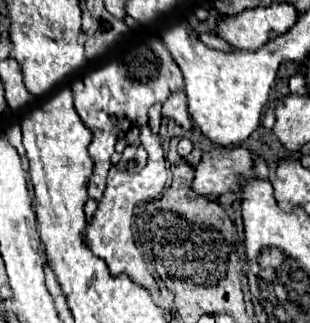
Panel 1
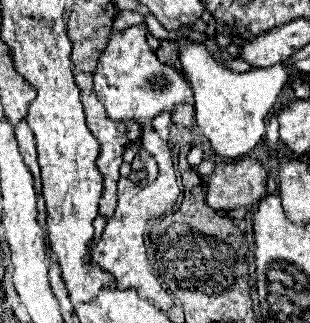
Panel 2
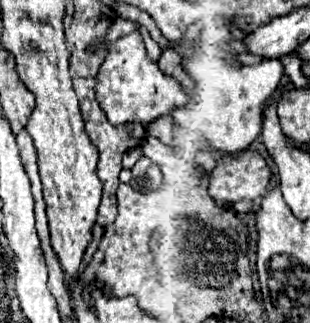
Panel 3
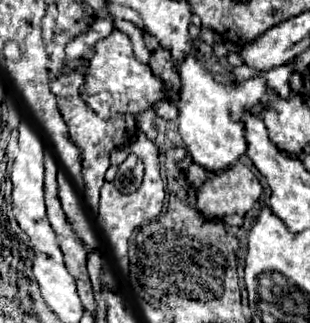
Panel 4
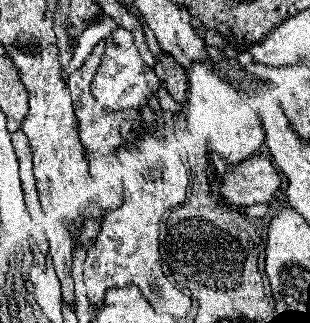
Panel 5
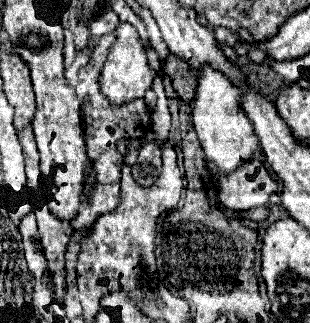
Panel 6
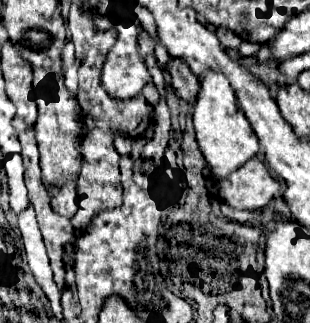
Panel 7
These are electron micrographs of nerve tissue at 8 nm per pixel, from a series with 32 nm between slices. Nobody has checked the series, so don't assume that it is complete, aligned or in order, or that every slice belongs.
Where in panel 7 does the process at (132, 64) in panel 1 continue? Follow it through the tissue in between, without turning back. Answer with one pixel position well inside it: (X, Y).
(124, 75)

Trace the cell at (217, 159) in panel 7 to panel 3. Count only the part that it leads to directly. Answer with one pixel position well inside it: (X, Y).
(227, 100)

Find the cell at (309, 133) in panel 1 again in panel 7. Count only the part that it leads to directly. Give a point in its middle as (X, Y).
(304, 109)

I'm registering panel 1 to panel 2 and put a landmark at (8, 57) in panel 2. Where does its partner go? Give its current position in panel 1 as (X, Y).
(21, 75)

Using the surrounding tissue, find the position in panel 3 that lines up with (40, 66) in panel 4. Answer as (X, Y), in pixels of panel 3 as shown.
(61, 64)

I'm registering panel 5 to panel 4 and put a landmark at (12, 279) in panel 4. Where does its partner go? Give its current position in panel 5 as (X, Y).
(4, 282)

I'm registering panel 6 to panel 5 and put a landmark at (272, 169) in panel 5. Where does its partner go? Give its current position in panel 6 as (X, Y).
(266, 173)

